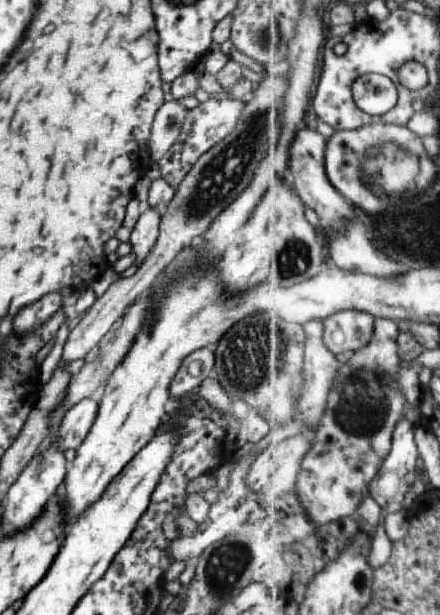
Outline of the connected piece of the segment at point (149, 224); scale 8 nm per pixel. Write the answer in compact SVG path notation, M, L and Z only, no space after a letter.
M144 205L143 213L134 226L129 240L132 253L137 255L136 263L142 263L147 258L149 251L156 245L161 218L162 211L159 210L159 207Z

